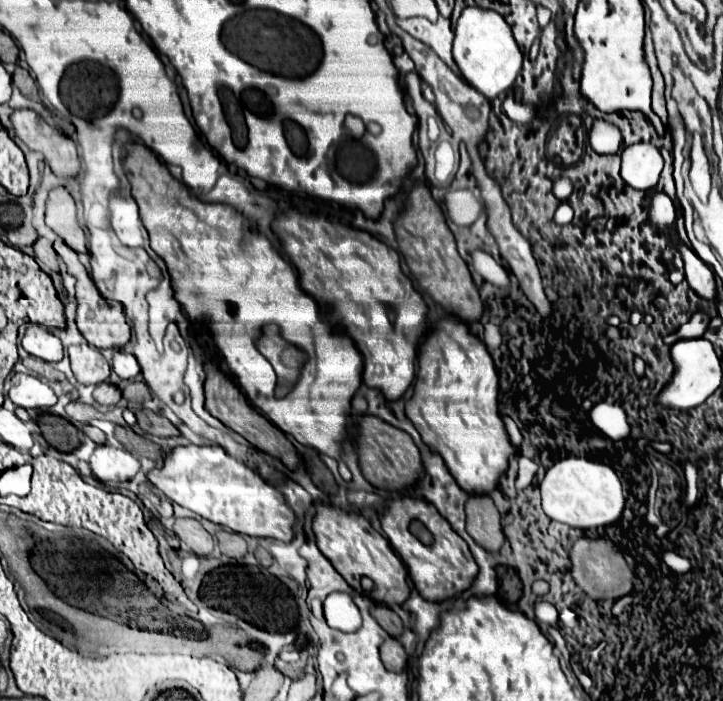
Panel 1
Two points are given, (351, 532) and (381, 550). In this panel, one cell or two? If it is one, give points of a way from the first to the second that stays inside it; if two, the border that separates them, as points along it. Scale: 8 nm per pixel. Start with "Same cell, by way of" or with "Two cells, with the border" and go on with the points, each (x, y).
Same cell, by way of (381, 546)

